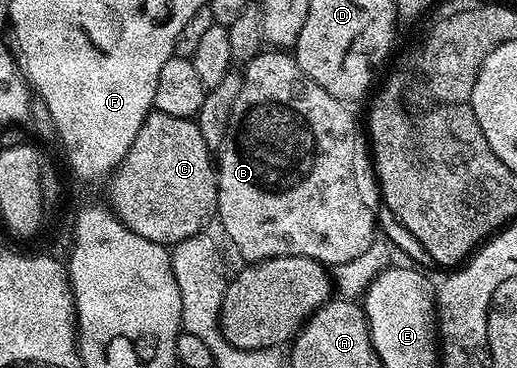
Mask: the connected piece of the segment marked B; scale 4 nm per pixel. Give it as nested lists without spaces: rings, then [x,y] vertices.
[[[264,49],[257,57],[253,57],[245,65],[242,72],[243,84],[241,93],[233,105],[232,116],[229,117],[228,132],[225,133],[223,146],[217,151],[217,170],[219,172],[219,209],[217,223],[223,226],[225,234],[231,238],[231,243],[247,258],[247,261],[272,259],[282,255],[296,255],[297,257],[313,257],[324,265],[338,265],[345,261],[353,261],[353,257],[361,257],[365,249],[377,238],[375,232],[375,203],[380,202],[381,196],[377,190],[375,168],[369,154],[369,139],[359,128],[355,115],[348,104],[341,99],[334,99],[313,77],[309,77],[297,65],[294,54],[283,49]]]

